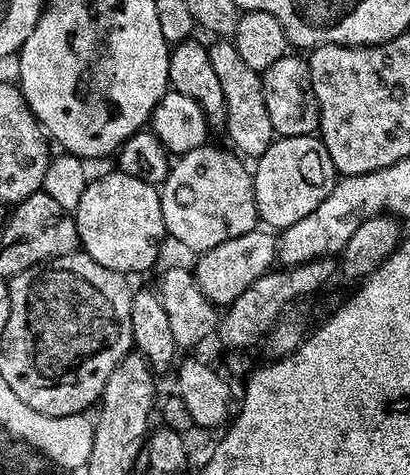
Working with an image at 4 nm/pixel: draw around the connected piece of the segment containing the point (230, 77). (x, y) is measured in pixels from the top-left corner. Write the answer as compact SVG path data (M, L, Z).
M218 38L209 45L212 58L212 70L216 70L216 78L220 78L220 87L224 89L224 102L226 103L226 122L224 132L230 135L230 140L235 144L243 157L257 158L268 150L276 139L272 121L268 118L268 106L264 106L264 90L262 77L236 50L233 39Z

